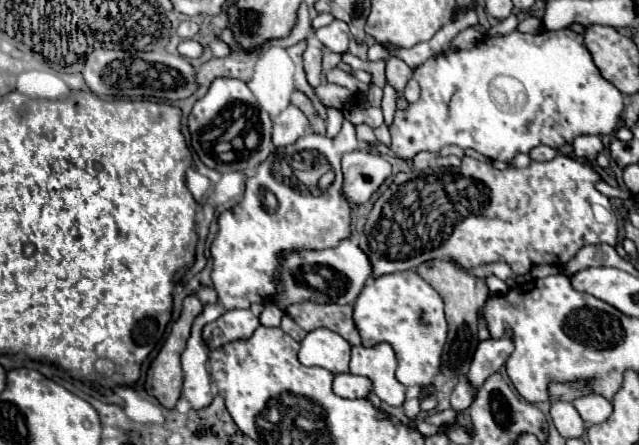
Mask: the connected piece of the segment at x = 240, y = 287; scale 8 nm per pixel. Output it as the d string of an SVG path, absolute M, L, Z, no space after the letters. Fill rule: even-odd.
M343 121L343 129L335 139L309 133L309 147L319 151L331 163L335 171L335 181L319 197L311 193L303 195L299 189L277 181L271 173L257 173L247 179L247 189L241 205L219 215L219 233L211 245L213 255L213 285L219 293L219 301L225 309L249 309L251 303L269 303L275 299L277 289L283 285L279 281L279 269L283 257L301 249L329 249L339 245L343 239L351 239L351 205L343 197L343 173L341 157L359 147L355 137L355 127L351 121ZM271 193L277 201L275 209L265 205L265 195Z

